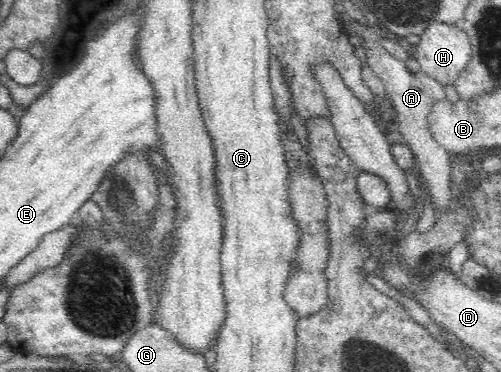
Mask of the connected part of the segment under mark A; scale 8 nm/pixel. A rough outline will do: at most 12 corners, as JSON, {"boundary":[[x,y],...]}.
{"boundary":[[368,26],[364,40],[397,129],[410,145],[435,218],[449,210],[450,153],[427,119],[444,86],[389,54]]}

